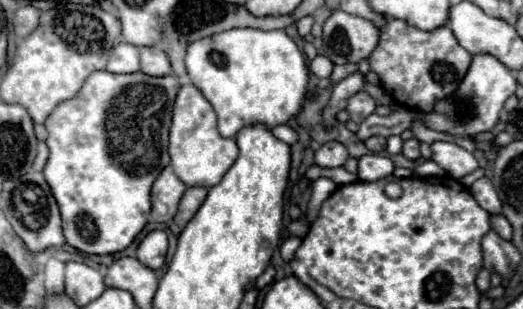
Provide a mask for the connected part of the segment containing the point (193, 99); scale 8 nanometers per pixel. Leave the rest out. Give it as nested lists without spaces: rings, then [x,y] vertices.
[[[182,84],[180,92],[176,96],[174,104],[174,116],[172,116],[172,128],[170,128],[170,166],[174,174],[186,184],[186,186],[202,186],[212,188],[224,174],[230,170],[232,162],[238,158],[236,140],[234,138],[222,138],[218,132],[218,116],[212,108],[212,104],[204,98],[204,94],[194,84]]]

